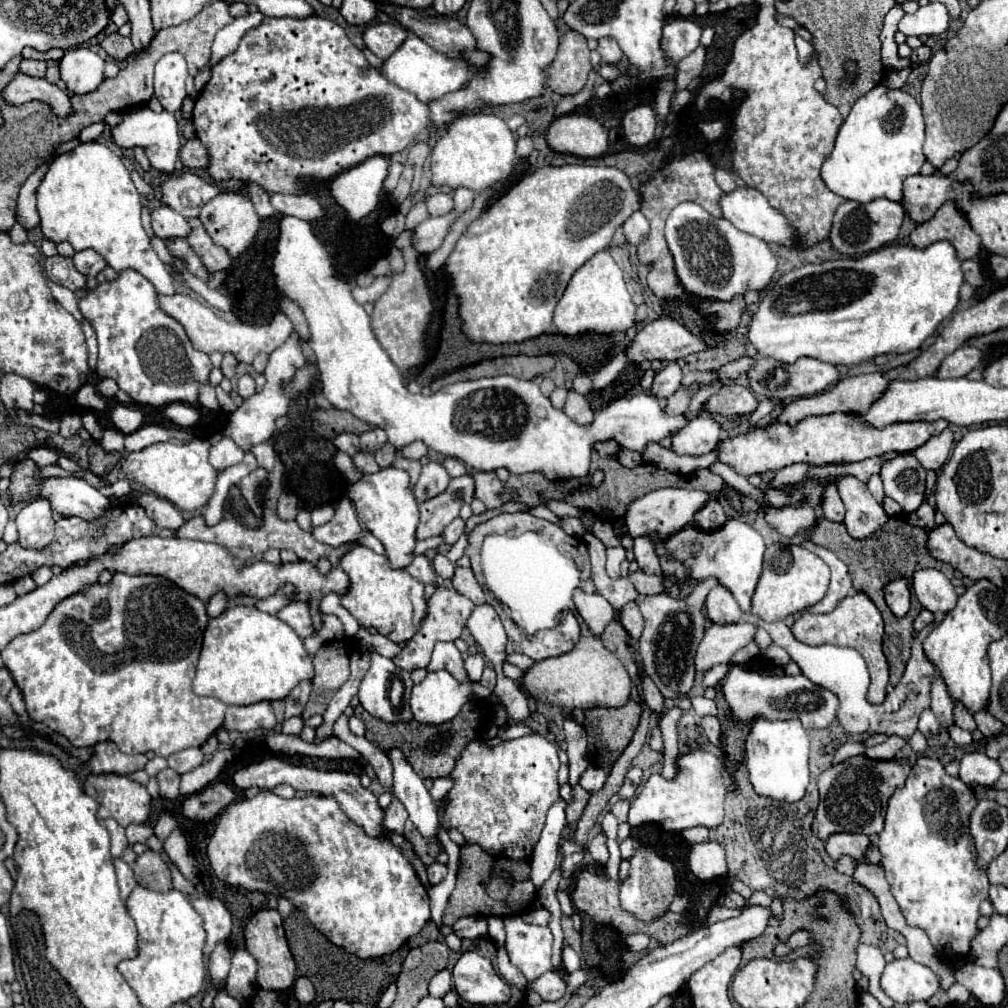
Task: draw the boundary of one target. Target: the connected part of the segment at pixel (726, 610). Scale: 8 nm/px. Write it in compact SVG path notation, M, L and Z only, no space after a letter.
M717 585L717 587L713 587L709 591L705 607L707 607L709 621L719 623L719 625L735 623L741 617L741 613L743 613L737 607L737 601L733 599L733 595L725 587L721 587L721 585Z

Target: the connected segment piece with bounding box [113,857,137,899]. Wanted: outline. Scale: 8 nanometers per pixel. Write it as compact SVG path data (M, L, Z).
M115 859L115 873L117 873L117 881L119 881L119 889L121 889L121 899L127 899L129 891L133 891L133 887L137 885L135 877L133 877L133 869L129 863L125 863L123 859Z

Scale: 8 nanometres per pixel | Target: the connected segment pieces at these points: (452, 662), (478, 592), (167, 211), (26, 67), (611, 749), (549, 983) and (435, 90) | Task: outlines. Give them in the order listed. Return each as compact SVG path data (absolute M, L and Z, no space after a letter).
M439 641L433 649L433 657L431 657L431 663L427 667L427 671L439 671L439 669L445 669L453 675L457 675L457 679L467 679L467 673L463 669L463 659L461 659L461 653L457 651L455 643L445 643L445 641Z
M457 567L455 575L453 575L453 587L465 595L467 599L471 599L475 605L483 605L485 603L485 593L481 589L481 585L477 583L475 575L471 569L465 567Z
M157 207L151 213L151 225L157 237L187 237L191 233L191 227L183 215L173 211L171 207Z
M23 59L23 63L21 63L21 73L29 75L29 77L45 77L45 69L47 69L47 65L43 61Z
M631 697L627 705L617 707L617 709L587 709L585 711L585 731L587 731L587 739L589 739L589 749L587 749L587 757L593 765L601 767L603 771L609 773L609 769L613 767L613 763L617 761L617 757L623 753L623 749L629 745L637 725L639 725L639 717L641 717L641 699Z
M547 971L545 975L541 975L537 981L533 981L529 985L529 989L537 991L543 1001L557 1001L557 999L561 999L563 993L565 993L565 987L567 987L565 981L553 971Z
M409 33L409 37L383 61L381 75L387 77L397 87L417 95L417 99L429 103L429 101L441 99L443 95L451 93L451 91L461 89L465 85L465 81L469 79L469 67L465 61L449 59L449 57L437 53L423 39Z

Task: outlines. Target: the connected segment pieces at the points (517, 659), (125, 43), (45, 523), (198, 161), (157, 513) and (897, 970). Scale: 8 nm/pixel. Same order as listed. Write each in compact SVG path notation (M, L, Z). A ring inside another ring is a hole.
M511 653L509 657L507 657L507 663L513 663L513 665L517 665L517 667L521 667L521 669L531 669L533 665L535 665L535 661L531 659L531 657L527 657L527 655L523 655L523 653Z
M113 33L113 35L105 37L101 47L109 55L109 59L115 59L115 61L123 61L123 59L127 59L133 53L131 39L129 37L121 37L119 33Z
M35 499L23 505L15 517L19 543L27 549L41 549L51 543L55 533L55 517L49 499Z
M189 139L181 151L179 151L179 157L183 161L185 167L189 169L205 169L209 159L207 159L207 151L205 147L199 143L199 139Z
M139 495L135 499L135 503L145 507L147 515L161 527L177 531L185 523L183 513L173 503L169 503L165 499L159 499L159 497L153 497L153 495Z
M911 957L887 963L881 975L881 989L895 1003L927 1001L939 987L941 983L935 971Z

